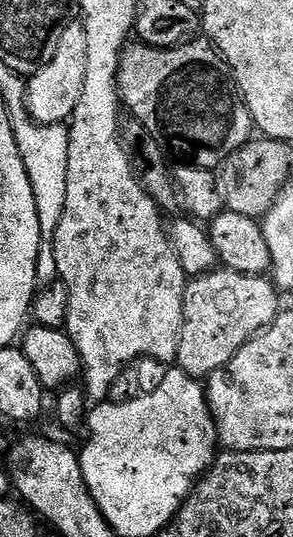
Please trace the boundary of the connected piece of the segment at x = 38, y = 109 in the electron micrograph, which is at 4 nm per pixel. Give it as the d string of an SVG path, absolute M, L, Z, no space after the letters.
M73 22L61 34L57 54L53 62L27 80L27 113L38 124L62 124L70 121L77 102L81 102L81 90L85 90L85 66L89 62L89 42L82 23Z

